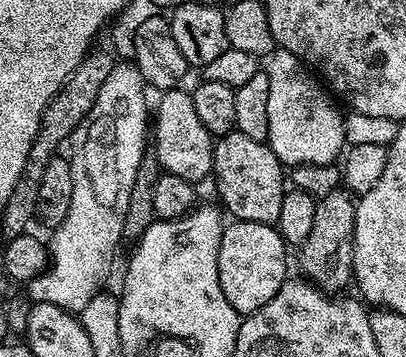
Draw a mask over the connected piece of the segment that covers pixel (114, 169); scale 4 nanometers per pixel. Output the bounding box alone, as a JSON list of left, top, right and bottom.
[26,63,150,315]

